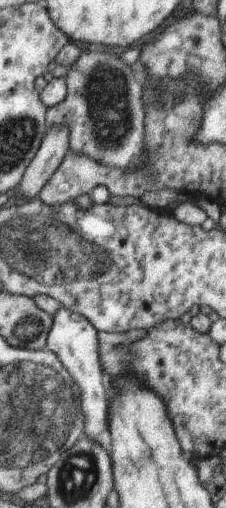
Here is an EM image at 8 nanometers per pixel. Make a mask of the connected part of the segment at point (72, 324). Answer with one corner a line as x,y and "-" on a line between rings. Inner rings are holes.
61,308
53,315
53,324
49,332
46,349
58,356
59,361
67,368
72,380
75,380
77,398
83,416
85,416
84,436
89,436
99,444
99,436
107,430
107,414
109,414
109,380
105,379
101,358
99,358
100,344
97,340
98,331
91,322
79,314
-
107,382
107,386
105,386

